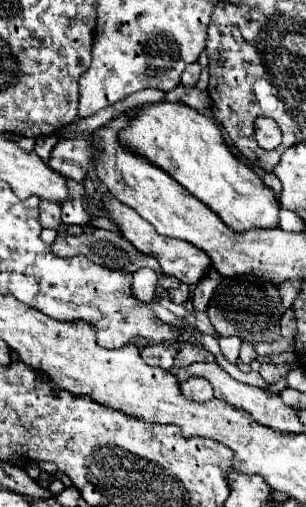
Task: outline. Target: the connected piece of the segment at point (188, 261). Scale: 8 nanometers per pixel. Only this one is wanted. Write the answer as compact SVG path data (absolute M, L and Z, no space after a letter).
M103 197L103 205L105 205L105 209L109 211L111 221L121 229L123 237L125 237L127 241L131 241L133 247L139 249L141 253L155 257L155 259L159 261L161 271L163 271L165 275L175 275L175 277L177 277L181 283L185 283L185 285L197 285L203 277L207 277L211 271L215 271L213 265L211 265L211 259L209 259L209 255L205 255L205 251L197 249L195 245L189 245L187 241L159 235L159 233L153 229L153 225L149 225L145 219L141 219L141 217L137 215L137 211L129 209L129 207L123 205L121 201L117 201L115 197Z

